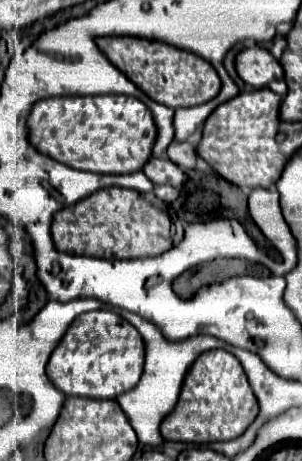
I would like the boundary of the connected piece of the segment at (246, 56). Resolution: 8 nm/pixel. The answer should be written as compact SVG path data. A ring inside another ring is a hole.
M248 47L236 55L238 77L252 87L266 87L274 79L282 79L280 63L262 47Z

